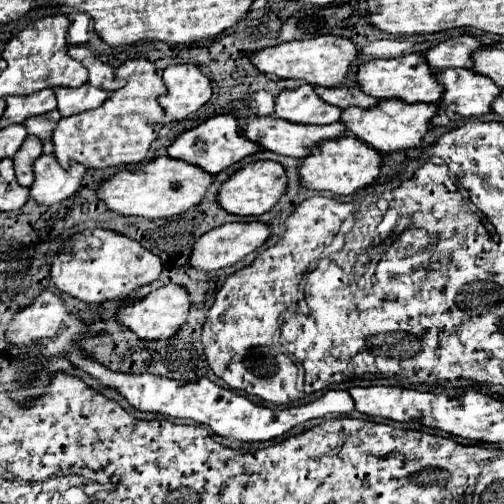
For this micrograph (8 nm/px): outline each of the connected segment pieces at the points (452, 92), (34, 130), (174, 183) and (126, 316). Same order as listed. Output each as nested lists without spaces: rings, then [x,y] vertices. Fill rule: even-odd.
[[[441,69],[435,73],[435,79],[443,85],[443,97],[439,99],[439,111],[435,117],[431,117],[431,125],[447,127],[451,121],[459,121],[459,117],[479,117],[491,111],[491,101],[501,93],[501,89],[489,79],[489,77],[477,77],[477,73],[471,73],[471,69]]]
[[[51,111],[51,113],[45,113],[45,115],[37,115],[37,117],[31,117],[25,121],[25,127],[29,131],[29,135],[35,135],[43,141],[43,153],[45,155],[51,155],[53,153],[53,141],[51,141],[51,135],[53,135],[53,129],[55,125],[59,123],[61,115],[59,111]]]
[[[157,157],[145,165],[139,165],[133,171],[127,171],[127,169],[117,171],[109,179],[105,179],[97,189],[97,197],[113,213],[159,219],[159,217],[173,217],[195,207],[203,199],[211,181],[213,181],[213,175],[203,173],[201,169],[195,169],[195,165],[187,165],[171,157]]]
[[[165,285],[155,291],[151,291],[145,299],[127,305],[117,311],[119,325],[133,331],[143,341],[155,341],[155,339],[169,339],[177,333],[177,329],[187,321],[189,315],[189,295],[179,285]]]

